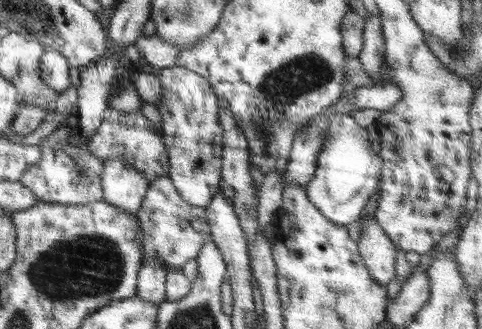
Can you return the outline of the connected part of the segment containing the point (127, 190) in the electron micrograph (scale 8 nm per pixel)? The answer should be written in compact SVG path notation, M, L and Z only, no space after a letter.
M108 160L100 175L102 199L121 212L136 215L145 197L149 181L125 160Z

